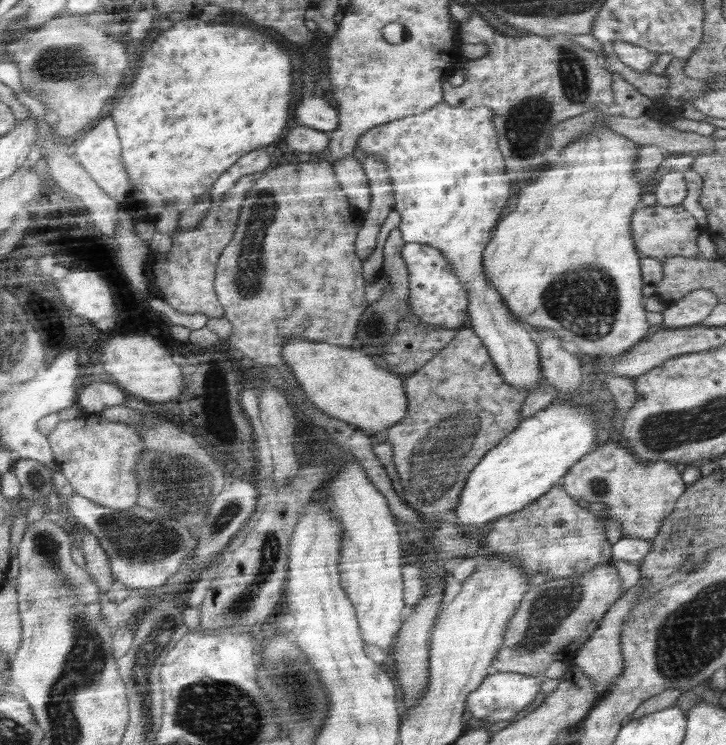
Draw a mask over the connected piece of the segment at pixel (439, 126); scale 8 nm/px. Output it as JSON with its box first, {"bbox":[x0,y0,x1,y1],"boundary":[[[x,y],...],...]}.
{"bbox":[357,102,542,392],"boundary":[[[442,102],[424,113],[400,118],[380,126],[366,130],[358,138],[357,152],[362,155],[375,155],[378,162],[387,165],[386,173],[392,180],[394,188],[394,210],[400,214],[400,227],[404,243],[418,243],[442,250],[450,266],[454,266],[454,274],[458,274],[462,286],[466,286],[469,295],[468,325],[474,329],[480,341],[489,350],[499,374],[507,384],[514,387],[526,387],[530,392],[538,387],[542,376],[541,352],[538,345],[530,337],[530,325],[526,325],[508,309],[500,291],[488,281],[482,258],[485,249],[493,239],[494,230],[504,216],[504,206],[510,198],[510,178],[507,166],[498,149],[499,135],[493,123],[495,112],[488,106],[477,108],[451,107]]]}

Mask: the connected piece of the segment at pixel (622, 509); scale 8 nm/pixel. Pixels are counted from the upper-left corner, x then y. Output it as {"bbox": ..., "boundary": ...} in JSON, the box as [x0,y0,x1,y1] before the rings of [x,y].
{"bbox":[560,441,685,540],"boundary":[[[613,441],[578,461],[560,483],[575,501],[583,499],[606,504],[610,520],[620,522],[622,526],[622,537],[642,540],[652,540],[657,536],[665,518],[673,512],[678,497],[685,492],[678,466],[666,460],[640,459],[628,446]]]}

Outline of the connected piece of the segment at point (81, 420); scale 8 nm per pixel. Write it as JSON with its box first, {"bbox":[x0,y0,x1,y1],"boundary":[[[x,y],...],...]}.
{"bbox":[49,413,148,510],"boundary":[[[88,413],[62,421],[49,436],[59,464],[57,470],[67,477],[74,492],[102,506],[116,510],[134,508],[139,505],[142,494],[140,475],[136,468],[148,450],[140,430],[141,426],[114,422],[103,413]]]}

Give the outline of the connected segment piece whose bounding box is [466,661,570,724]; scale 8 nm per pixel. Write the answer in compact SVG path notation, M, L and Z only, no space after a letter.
M552 662L548 670L538 676L526 676L524 674L511 672L498 672L498 674L490 674L482 682L478 689L474 690L469 695L469 700L466 702L472 717L496 723L496 721L508 721L515 717L515 715L524 710L529 703L538 696L542 682L547 678L560 678L566 669L570 666L569 662Z

